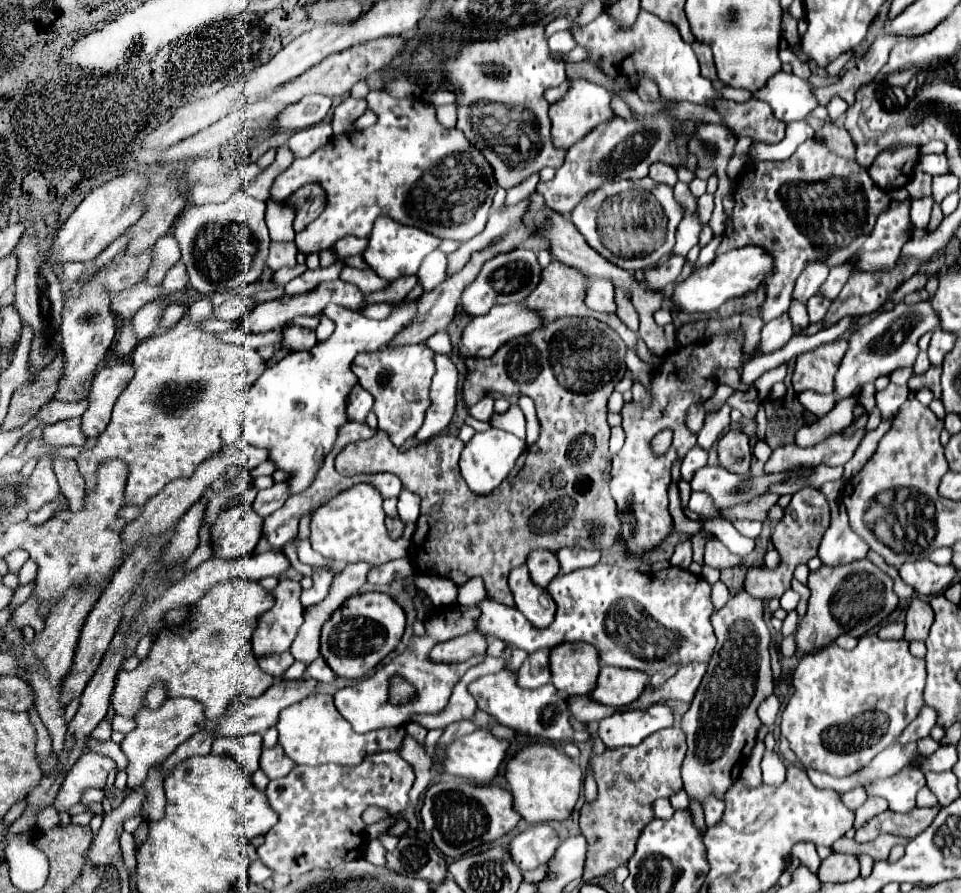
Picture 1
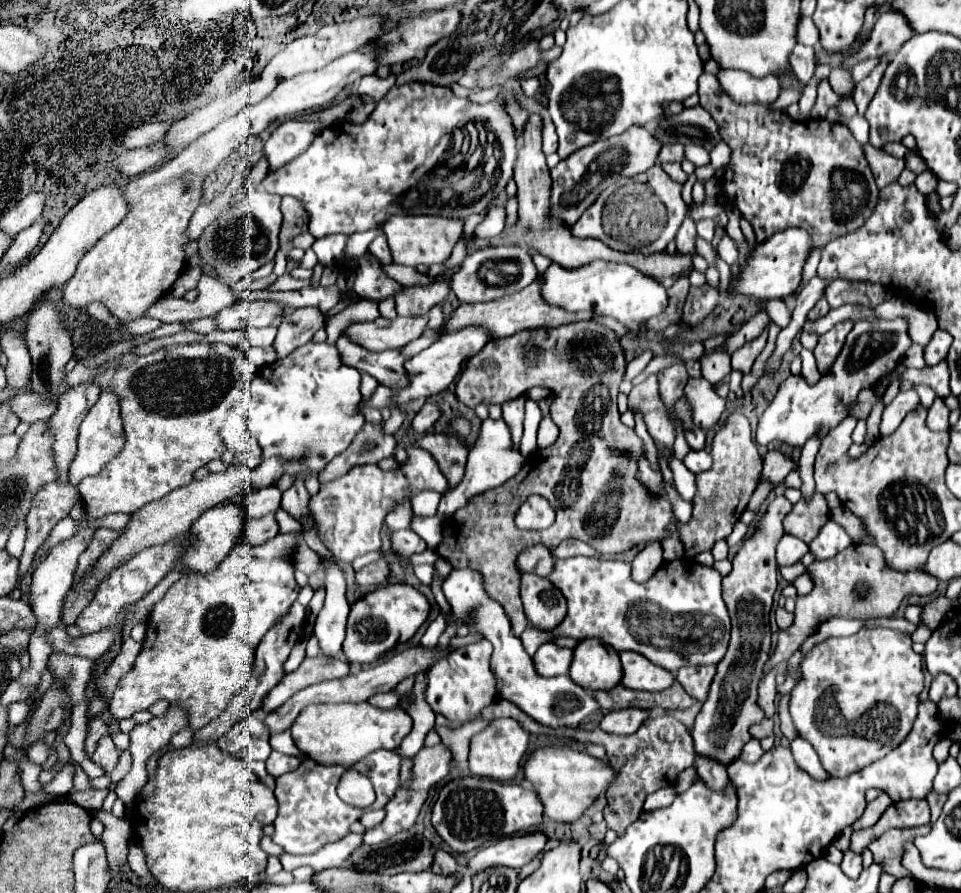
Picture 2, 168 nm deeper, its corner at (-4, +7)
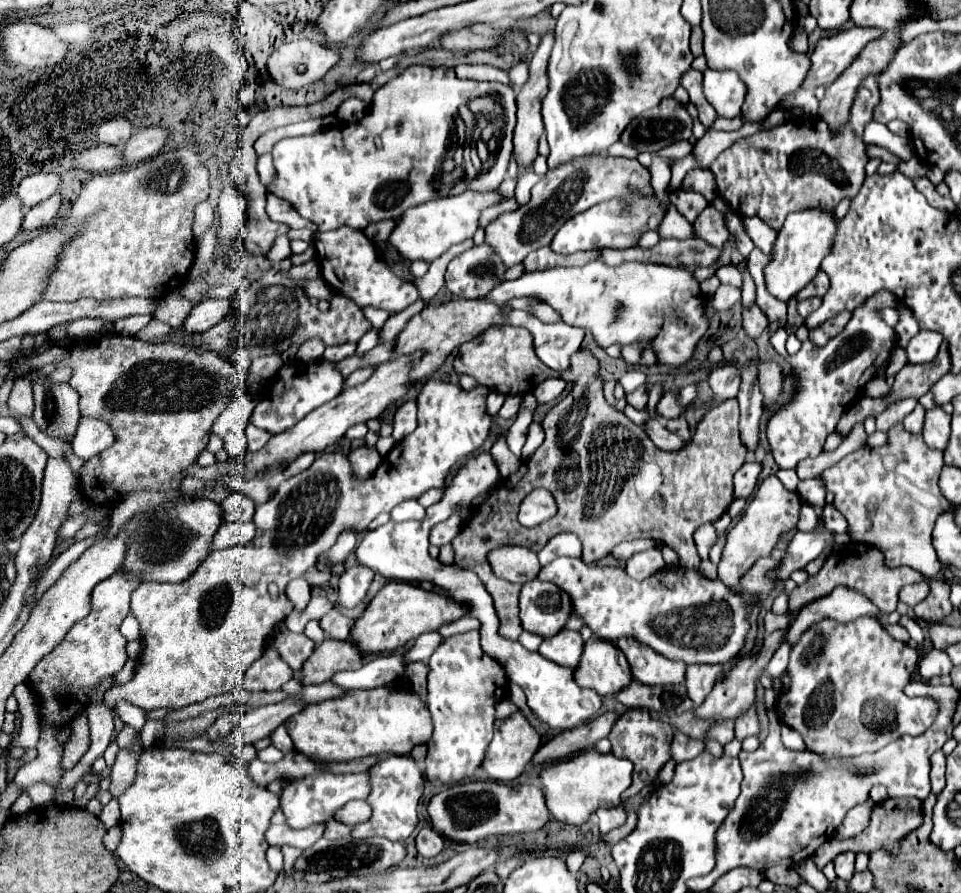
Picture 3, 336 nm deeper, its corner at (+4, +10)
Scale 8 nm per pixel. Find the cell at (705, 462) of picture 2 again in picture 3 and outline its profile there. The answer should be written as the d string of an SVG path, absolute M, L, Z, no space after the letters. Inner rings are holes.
M649 419L645 423L645 433L651 437L651 441L657 445L657 447L663 447L665 451L677 451L679 447L683 447L683 439L677 437L675 433L667 431L667 427L663 425L663 419Z

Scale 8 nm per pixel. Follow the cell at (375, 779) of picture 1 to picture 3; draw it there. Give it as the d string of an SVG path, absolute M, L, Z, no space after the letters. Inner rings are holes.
M319 773L307 775L297 779L295 783L287 785L281 795L281 807L287 817L287 823L295 829L309 827L313 823L321 823L333 817L333 813L343 807L351 799L365 799L369 791L367 773L349 773L349 775L333 775L333 773Z

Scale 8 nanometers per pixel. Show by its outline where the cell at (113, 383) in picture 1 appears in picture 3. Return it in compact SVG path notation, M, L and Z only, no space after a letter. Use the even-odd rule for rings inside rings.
M81 419L71 445L73 445L75 455L87 461L87 459L99 455L101 451L105 451L107 447L111 447L113 441L115 441L115 435L107 427L107 423L103 423L101 419L99 421L97 419Z

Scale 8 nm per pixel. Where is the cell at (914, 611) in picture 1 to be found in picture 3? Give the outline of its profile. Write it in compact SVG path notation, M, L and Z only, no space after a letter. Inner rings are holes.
M887 624L887 625L883 625L884 628L887 630L887 632L890 633L890 635L900 641L903 641L905 643L907 643L910 639L910 635L908 633L908 631L901 626L900 624Z

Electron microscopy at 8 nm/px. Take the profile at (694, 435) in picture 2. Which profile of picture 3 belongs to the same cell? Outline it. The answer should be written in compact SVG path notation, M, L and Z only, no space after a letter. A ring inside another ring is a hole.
M675 417L675 419L667 421L667 429L669 429L669 431L673 431L675 435L679 435L679 437L681 437L681 439L685 439L685 441L691 437L685 417Z

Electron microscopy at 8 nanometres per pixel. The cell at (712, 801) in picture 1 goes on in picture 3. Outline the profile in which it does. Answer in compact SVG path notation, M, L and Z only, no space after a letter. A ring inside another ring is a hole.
M673 731L673 739L671 739L671 759L675 763L681 763L683 759L695 759L703 749L705 749L705 743L703 741L695 741L695 739L687 737L681 731Z

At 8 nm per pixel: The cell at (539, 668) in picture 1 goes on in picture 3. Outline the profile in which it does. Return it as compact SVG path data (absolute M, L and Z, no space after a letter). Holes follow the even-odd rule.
M565 629L551 639L543 639L539 653L553 663L563 663L565 667L577 667L583 653L583 639L577 631Z

